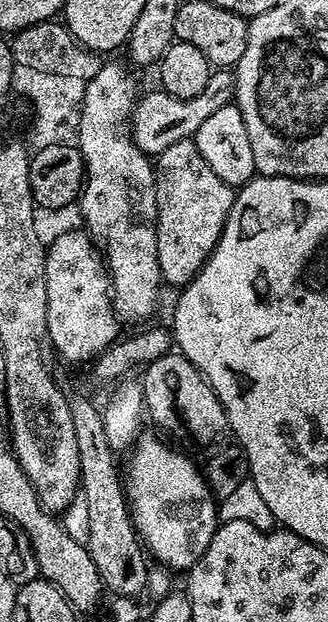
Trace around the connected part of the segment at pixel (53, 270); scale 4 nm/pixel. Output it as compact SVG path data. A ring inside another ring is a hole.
M78 229L57 235L47 246L47 336L65 361L90 363L120 337L121 319L111 300L111 279L107 276L103 255L86 229Z

